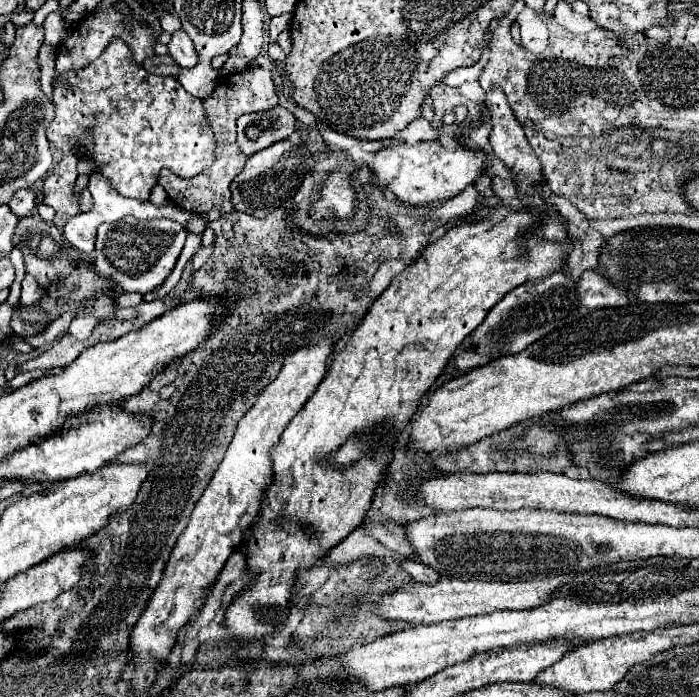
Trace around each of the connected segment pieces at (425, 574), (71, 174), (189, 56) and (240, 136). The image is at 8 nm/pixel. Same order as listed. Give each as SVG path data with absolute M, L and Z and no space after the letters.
M401 559L401 569L407 571L415 581L423 581L423 583L433 583L439 579L439 573L435 573L435 569L413 561L413 559Z
M65 155L43 181L43 191L45 191L43 203L55 209L53 223L57 227L63 227L69 221L69 217L81 213L81 205L79 205L81 195L75 193L75 181L77 181L75 155Z
M183 29L171 33L171 41L167 47L169 47L169 55L181 67L195 67L197 65L197 53L193 49L193 41L189 39L189 35Z
M243 117L243 125L237 125L237 145L249 157L275 141L291 137L293 131L295 117Z

